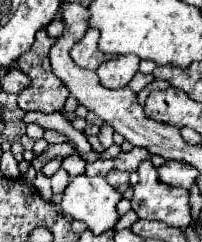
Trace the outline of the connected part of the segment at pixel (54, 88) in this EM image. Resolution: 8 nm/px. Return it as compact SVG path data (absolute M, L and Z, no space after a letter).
M40 30L32 48L24 56L20 56L20 60L16 60L18 70L22 70L30 78L28 88L18 94L18 106L22 110L50 114L64 108L70 92L64 82L52 72L48 60L48 52L54 42L56 38L50 38L46 30Z

